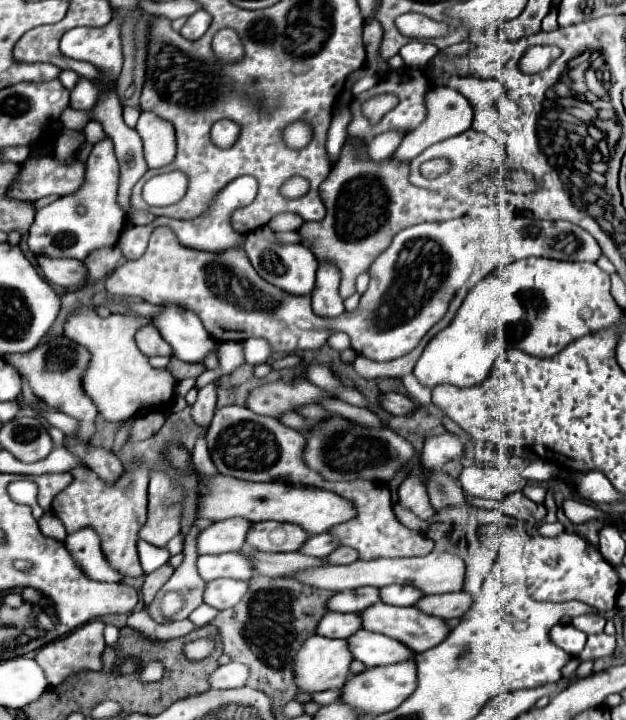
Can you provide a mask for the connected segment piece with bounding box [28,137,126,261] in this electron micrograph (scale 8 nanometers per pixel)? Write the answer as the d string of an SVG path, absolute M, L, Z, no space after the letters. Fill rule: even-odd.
M110 137L94 145L88 161L84 183L76 193L64 195L54 203L42 207L36 213L36 219L28 231L30 251L38 257L70 257L84 261L94 249L116 245L120 231L126 227L126 211L118 205L118 185L120 185L120 165L114 153L114 143ZM78 207L84 207L84 213L78 213Z

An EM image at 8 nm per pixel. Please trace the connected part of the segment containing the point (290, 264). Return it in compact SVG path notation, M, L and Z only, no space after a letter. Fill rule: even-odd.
M256 229L248 235L248 241L244 243L244 251L256 269L256 273L266 279L268 283L276 285L278 289L290 293L290 295L310 295L314 291L314 281L316 281L316 271L318 271L318 261L312 255L310 249L304 245L284 245L278 241L268 241L262 237L262 229Z

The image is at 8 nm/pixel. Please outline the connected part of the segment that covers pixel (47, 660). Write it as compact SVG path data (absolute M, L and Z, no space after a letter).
M100 619L92 620L90 623L78 627L76 631L72 631L70 635L64 635L62 639L56 639L56 641L52 641L50 645L44 645L44 647L40 647L40 649L36 651L36 657L34 657L34 659L36 659L38 665L44 669L46 679L48 679L48 683L50 683L52 687L58 685L58 683L62 683L62 681L64 681L68 675L72 675L72 673L86 671L86 669L98 671L98 669L102 667L100 655L102 655L102 651L104 651L104 647L106 647L106 641L104 641L102 631L104 631L104 623L102 623Z

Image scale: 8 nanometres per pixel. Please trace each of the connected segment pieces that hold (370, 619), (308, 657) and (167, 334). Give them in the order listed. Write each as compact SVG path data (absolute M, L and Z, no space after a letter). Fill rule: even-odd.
M378 601L378 605L370 605L370 609L364 609L360 613L362 617L362 627L368 629L368 631L374 631L374 633L382 633L400 643L404 643L408 649L412 649L414 653L422 653L422 651L428 651L430 647L442 643L448 635L448 627L446 627L446 621L444 619L438 619L438 617L430 617L426 613L420 613L418 609L414 607L392 607L392 605L386 605L382 601Z
M310 637L304 641L298 657L294 659L294 681L298 681L298 689L302 693L316 693L328 689L340 689L348 677L348 667L352 663L352 655L344 639L326 639L326 637Z
M166 305L166 309L152 319L160 335L172 347L172 355L186 363L204 363L210 353L218 355L220 343L206 333L202 321L184 307Z

